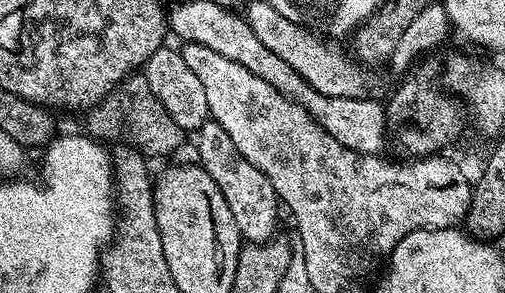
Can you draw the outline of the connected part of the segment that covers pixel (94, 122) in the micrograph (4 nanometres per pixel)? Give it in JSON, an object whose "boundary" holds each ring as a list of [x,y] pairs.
{"boundary":[[[132,72],[110,93],[104,101],[97,103],[92,109],[86,110],[86,132],[92,138],[104,139],[118,133],[119,136],[127,136],[132,146],[148,158],[167,157],[175,153],[183,145],[185,130],[179,126],[177,119],[161,107],[161,99],[153,95],[146,76],[142,72]]]}

